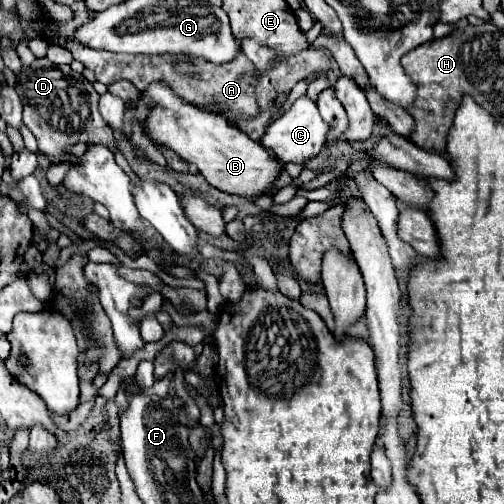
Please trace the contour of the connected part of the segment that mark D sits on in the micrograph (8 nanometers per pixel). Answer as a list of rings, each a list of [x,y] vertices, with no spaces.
[[[36,59],[30,67],[22,67],[14,89],[20,93],[24,105],[24,125],[38,139],[40,153],[58,161],[68,161],[70,153],[66,147],[76,143],[100,143],[112,153],[118,153],[114,133],[104,125],[98,113],[100,95],[84,75],[72,71],[70,65],[54,65],[48,59]]]

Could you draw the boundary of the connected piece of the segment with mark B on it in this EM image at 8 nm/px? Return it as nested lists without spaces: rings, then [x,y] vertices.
[[[164,81],[150,83],[142,97],[150,101],[150,109],[146,115],[146,131],[148,137],[170,151],[174,151],[180,159],[184,159],[190,165],[196,165],[200,175],[216,189],[224,193],[234,193],[246,199],[254,199],[256,195],[262,195],[272,181],[280,173],[280,163],[268,155],[268,151],[252,141],[246,133],[236,129],[226,117],[220,117],[218,113],[204,111],[186,99],[178,97],[172,87]]]

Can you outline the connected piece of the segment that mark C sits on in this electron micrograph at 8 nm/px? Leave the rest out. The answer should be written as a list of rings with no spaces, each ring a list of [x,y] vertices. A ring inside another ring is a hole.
[[[304,95],[280,119],[276,119],[268,127],[268,131],[262,137],[262,145],[274,149],[274,153],[276,153],[276,157],[280,161],[302,163],[302,161],[306,161],[306,159],[320,153],[322,145],[326,143],[328,133],[330,133],[330,125],[322,121],[322,117],[320,117],[320,113],[316,109],[316,103],[308,95]]]

